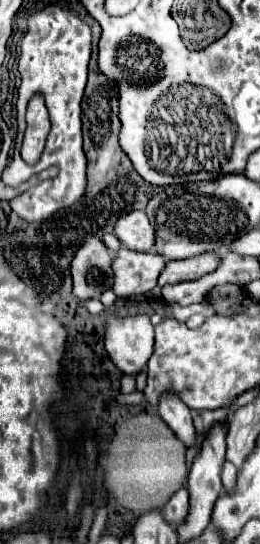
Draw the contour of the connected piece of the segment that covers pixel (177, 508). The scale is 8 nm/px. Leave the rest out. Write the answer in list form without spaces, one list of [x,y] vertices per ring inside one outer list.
[[[182,487],[180,491],[176,491],[170,501],[162,507],[162,515],[164,519],[168,519],[168,523],[172,525],[178,525],[184,521],[184,517],[188,515],[188,509],[190,509],[190,497],[188,497],[188,491]]]

